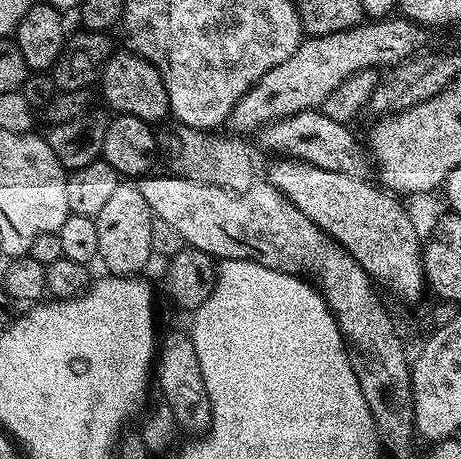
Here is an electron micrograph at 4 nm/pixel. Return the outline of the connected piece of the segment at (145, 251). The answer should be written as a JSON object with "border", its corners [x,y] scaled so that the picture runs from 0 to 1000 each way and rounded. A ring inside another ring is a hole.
{"border":[[[284,392],[260,394],[258,407],[243,418],[219,462],[206,466],[210,488],[213,569],[234,599],[275,601],[286,593],[310,593],[319,569],[332,562],[330,534],[330,462],[315,427],[306,427],[299,403]]]}

